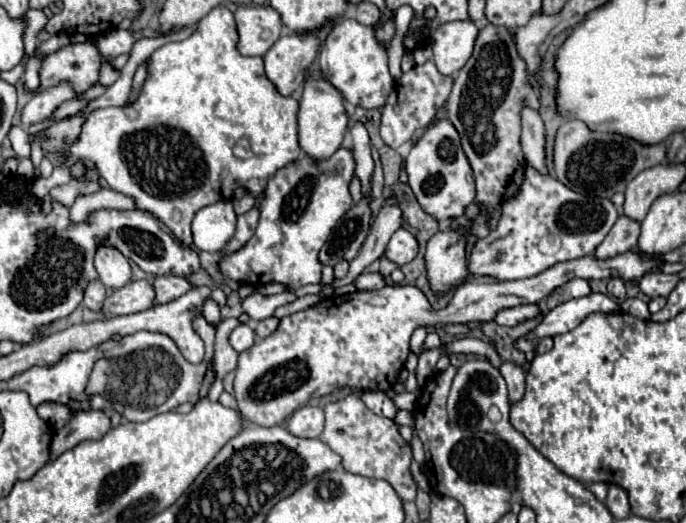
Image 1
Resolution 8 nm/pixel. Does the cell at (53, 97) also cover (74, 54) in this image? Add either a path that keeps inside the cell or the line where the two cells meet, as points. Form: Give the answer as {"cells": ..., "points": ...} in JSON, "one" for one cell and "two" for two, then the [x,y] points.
{"cells":"two","points":[[30,95],[44,93],[45,91],[48,91],[50,88],[59,86],[61,83],[68,83],[69,87],[72,87],[72,90],[77,93]]}

